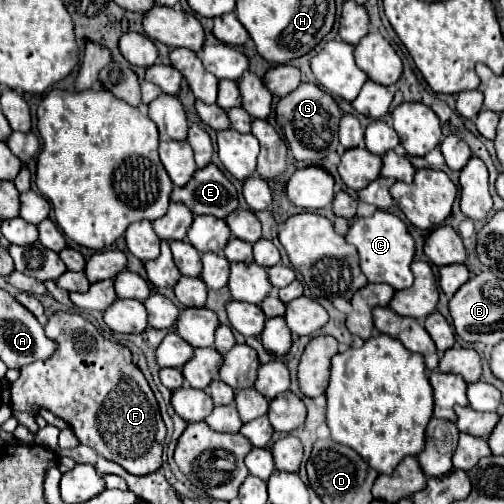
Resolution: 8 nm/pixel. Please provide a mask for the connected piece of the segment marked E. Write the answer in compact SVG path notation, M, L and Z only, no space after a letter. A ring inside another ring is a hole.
M216 164L196 170L186 186L172 190L170 198L186 204L196 216L210 214L226 218L238 208L238 192Z

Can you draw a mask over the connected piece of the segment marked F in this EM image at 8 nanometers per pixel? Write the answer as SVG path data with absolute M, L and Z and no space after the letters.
M56 312L48 320L46 336L54 340L58 348L50 358L36 360L20 368L20 378L14 384L10 384L12 408L28 412L32 416L38 414L32 412L32 408L46 408L54 416L70 424L80 444L94 448L100 456L120 464L126 472L134 476L146 476L156 472L162 466L162 444L166 436L166 426L162 422L156 398L144 374L132 362L130 350L126 346L120 346L118 342L106 340L86 318L68 312Z

